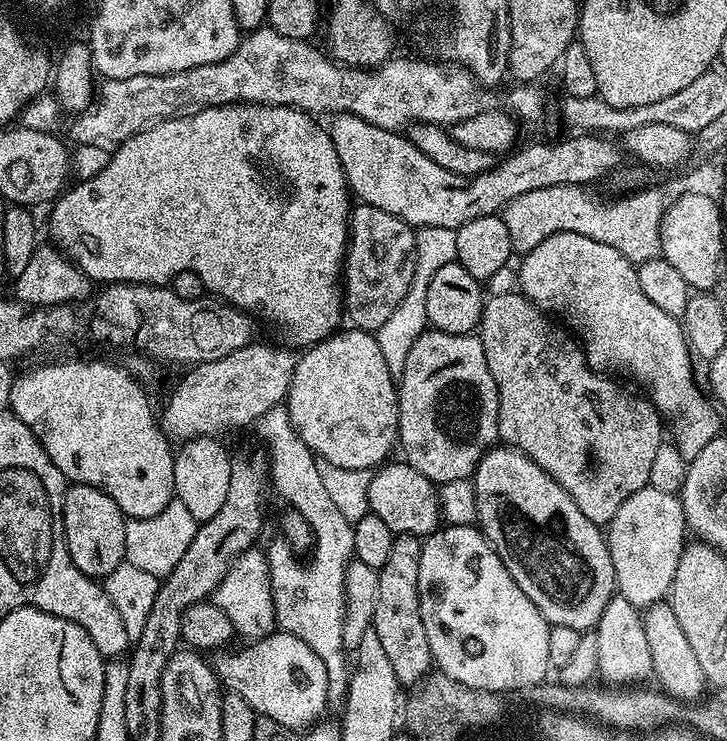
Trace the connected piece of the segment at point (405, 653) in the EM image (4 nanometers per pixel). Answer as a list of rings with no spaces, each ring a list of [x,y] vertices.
[[[409,532],[395,533],[386,566],[378,570],[378,594],[371,626],[382,642],[384,653],[390,658],[400,686],[419,685],[434,668],[430,642],[426,642],[426,626],[422,626],[422,610],[418,598],[418,558],[421,543],[421,537]]]

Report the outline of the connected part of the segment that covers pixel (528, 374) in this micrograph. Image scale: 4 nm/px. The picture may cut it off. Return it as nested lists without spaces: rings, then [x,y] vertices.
[[[519,291],[500,292],[497,296],[489,295],[484,301],[484,313],[480,316],[478,335],[486,350],[486,366],[490,366],[490,374],[494,374],[494,382],[498,386],[500,440],[507,447],[517,448],[522,454],[526,454],[526,458],[530,458],[538,466],[542,466],[542,470],[546,470],[546,474],[550,478],[554,478],[554,482],[558,482],[558,486],[562,486],[562,490],[566,490],[566,494],[570,494],[570,498],[574,498],[578,510],[582,510],[582,514],[586,514],[586,518],[590,518],[590,522],[594,522],[597,526],[607,526],[614,518],[614,514],[618,514],[618,506],[622,506],[622,502],[626,502],[626,498],[630,498],[630,494],[649,487],[650,466],[653,465],[654,454],[657,453],[661,441],[665,439],[666,432],[665,429],[664,432],[660,429],[662,417],[651,400],[643,395],[635,396],[634,393],[619,388],[616,385],[619,383],[615,379],[593,370],[588,364],[588,359],[584,357],[583,347],[563,327],[560,329],[555,326],[560,327],[541,312],[535,304],[531,304]]]

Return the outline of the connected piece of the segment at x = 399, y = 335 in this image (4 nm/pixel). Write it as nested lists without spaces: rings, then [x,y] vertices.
[[[430,226],[429,228],[421,228],[416,232],[416,265],[414,266],[414,278],[410,282],[410,290],[406,294],[406,298],[402,298],[402,302],[398,302],[398,309],[390,314],[390,318],[374,334],[382,358],[385,359],[386,368],[390,370],[392,380],[397,382],[400,380],[411,347],[427,329],[426,286],[430,286],[430,278],[434,278],[434,274],[438,274],[438,270],[442,270],[442,266],[456,263],[457,254],[456,230]]]

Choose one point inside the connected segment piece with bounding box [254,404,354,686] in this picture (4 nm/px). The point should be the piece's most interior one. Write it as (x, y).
(309, 597)

